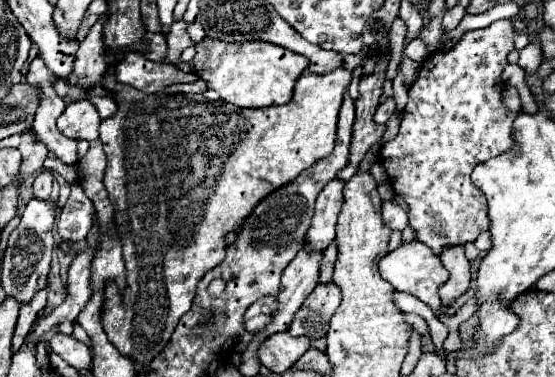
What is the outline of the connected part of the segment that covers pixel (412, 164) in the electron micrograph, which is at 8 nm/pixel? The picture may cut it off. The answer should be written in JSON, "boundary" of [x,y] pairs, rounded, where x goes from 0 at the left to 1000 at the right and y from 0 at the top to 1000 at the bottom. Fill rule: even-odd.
{"boundary":[[[899,50],[899,56],[885,61],[885,66],[874,72],[874,77],[856,77],[856,82],[834,88],[834,98],[831,98],[813,130],[777,141],[777,146],[769,151],[769,162],[762,162],[762,172],[759,172],[755,210],[751,210],[751,215],[744,220],[744,231],[737,236],[737,268],[733,268],[733,279],[730,279],[730,289],[726,289],[726,310],[723,310],[723,332],[719,332],[715,363],[686,390],[686,427],[690,427],[690,443],[694,443],[697,464],[705,469],[708,501],[712,501],[712,512],[723,517],[723,523],[730,528],[730,538],[741,549],[741,560],[737,560],[737,597],[751,613],[751,634],[755,634],[759,645],[766,645],[769,655],[777,655],[780,671],[787,671],[787,676],[791,676],[791,660],[798,660],[798,650],[834,650],[834,645],[841,645],[841,639],[856,639],[859,623],[863,623],[867,613],[881,607],[877,528],[874,528],[874,517],[867,512],[867,501],[863,501],[859,491],[852,491],[852,480],[849,480],[849,454],[852,454],[863,432],[870,432],[870,427],[877,427],[877,422],[885,422],[885,416],[892,416],[892,411],[899,411],[899,406],[910,406],[910,401],[924,385],[921,332],[924,332],[928,300],[914,294],[910,279],[903,273],[903,188],[906,188],[910,172],[914,172],[914,141],[924,130],[924,88],[928,88],[924,56],[921,56],[921,50]]]}

